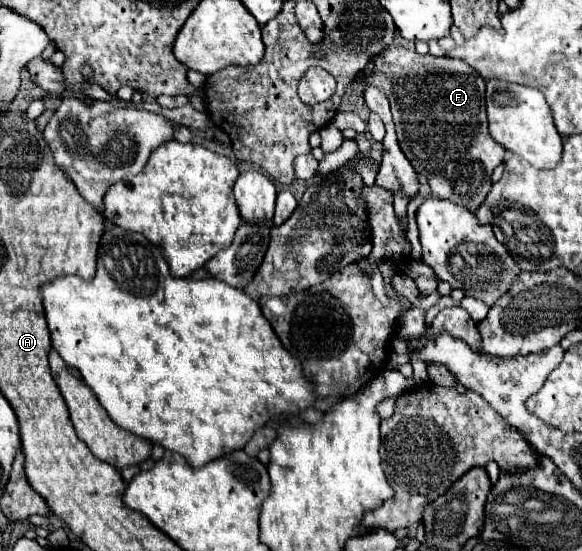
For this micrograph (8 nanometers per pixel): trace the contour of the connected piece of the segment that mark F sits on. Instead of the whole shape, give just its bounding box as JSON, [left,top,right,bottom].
[362,48,506,212]

